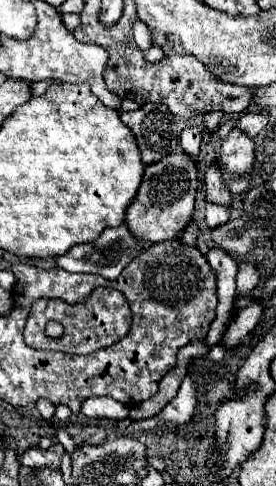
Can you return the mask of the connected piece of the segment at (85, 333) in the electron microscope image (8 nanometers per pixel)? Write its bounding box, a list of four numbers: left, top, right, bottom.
[25,288,131,354]

